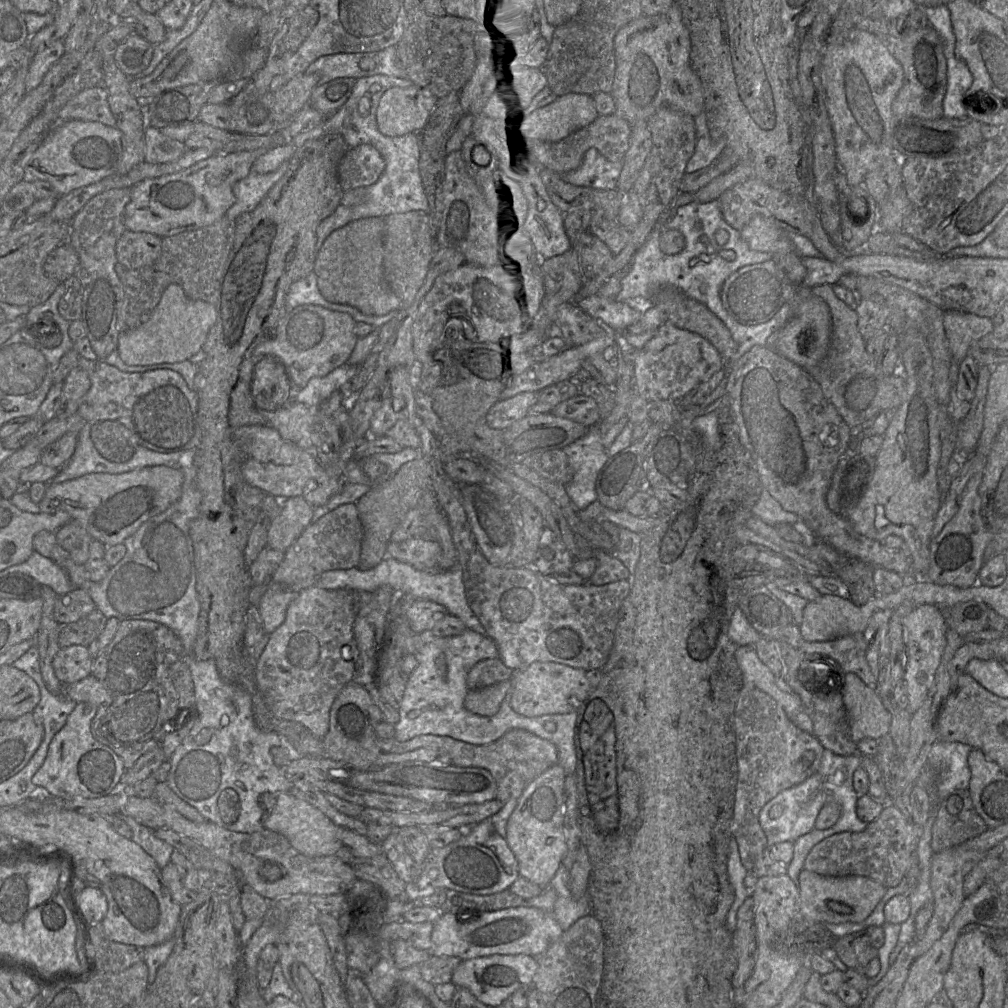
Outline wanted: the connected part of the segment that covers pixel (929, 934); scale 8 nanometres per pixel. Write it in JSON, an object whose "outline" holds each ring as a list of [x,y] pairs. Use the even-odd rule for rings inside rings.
{"outline":[[[965,842],[939,853],[933,853],[930,876],[930,890],[934,895],[934,912],[932,918],[928,923],[925,934],[920,936],[915,930],[915,917],[911,916],[911,914],[909,915],[908,919],[901,924],[898,942],[890,955],[890,965],[908,944],[913,943],[910,947],[909,954],[914,961],[927,952],[935,941],[941,938],[967,896],[963,889],[965,876],[985,856],[985,853],[971,850],[970,847],[966,847]]]}

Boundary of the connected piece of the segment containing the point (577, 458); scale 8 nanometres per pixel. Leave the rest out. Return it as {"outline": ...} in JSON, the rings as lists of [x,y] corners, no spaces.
{"outline":[[[599,422],[588,427],[587,433],[564,447],[573,475],[566,486],[567,494],[576,510],[585,510],[598,500],[596,480],[609,459],[602,444]]]}

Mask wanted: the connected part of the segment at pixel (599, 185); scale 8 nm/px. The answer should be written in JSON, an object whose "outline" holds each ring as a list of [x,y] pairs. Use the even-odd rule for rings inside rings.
{"outline":[[[588,149],[580,166],[565,173],[558,173],[565,181],[596,189],[616,189],[617,180],[621,173],[623,160],[608,161],[597,149]]]}

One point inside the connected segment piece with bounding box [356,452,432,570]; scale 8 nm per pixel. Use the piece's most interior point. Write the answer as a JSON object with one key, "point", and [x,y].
{"point":[381,509]}

